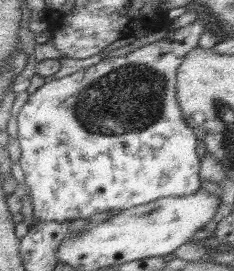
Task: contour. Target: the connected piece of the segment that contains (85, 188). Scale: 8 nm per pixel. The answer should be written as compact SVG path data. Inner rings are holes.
M197 18L185 27L173 30L174 35L164 37L153 43L144 45L125 56L103 59L85 69L81 69L71 75L53 79L36 89L36 92L28 97L27 102L21 108L18 115L17 139L21 146L21 159L19 160L25 175L25 184L32 197L33 216L37 221L55 221L66 223L77 219L86 219L98 214L98 212L120 212L125 209L147 204L162 197L180 197L196 194L202 181L199 175L201 161L196 153L197 136L194 127L188 124L182 116L178 101L176 100L177 70L184 56L193 48L198 47L198 40L205 31L208 18Z

